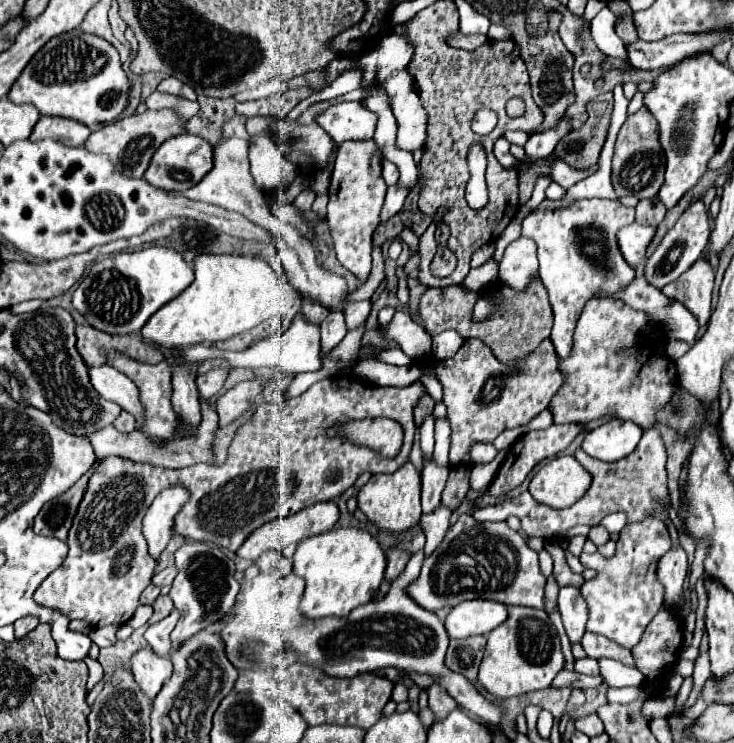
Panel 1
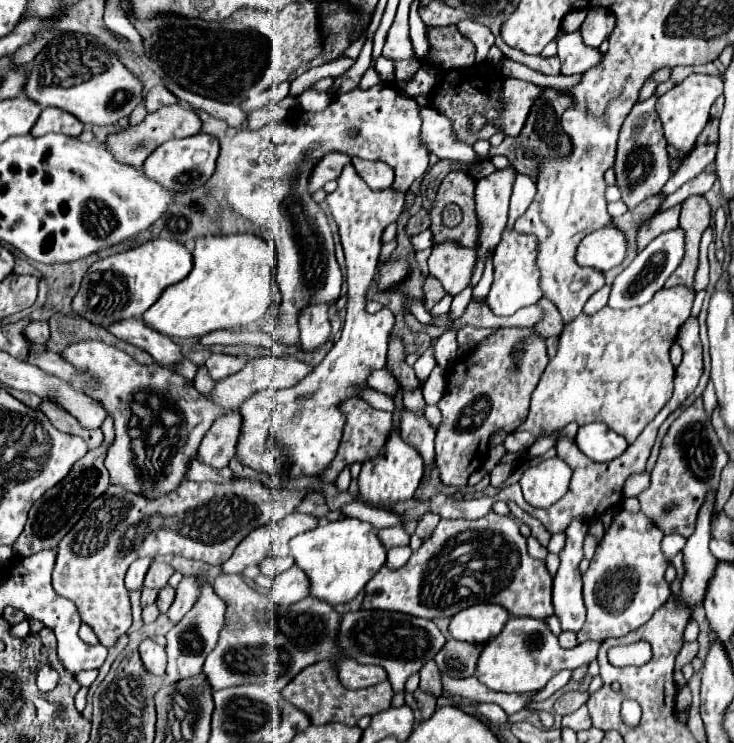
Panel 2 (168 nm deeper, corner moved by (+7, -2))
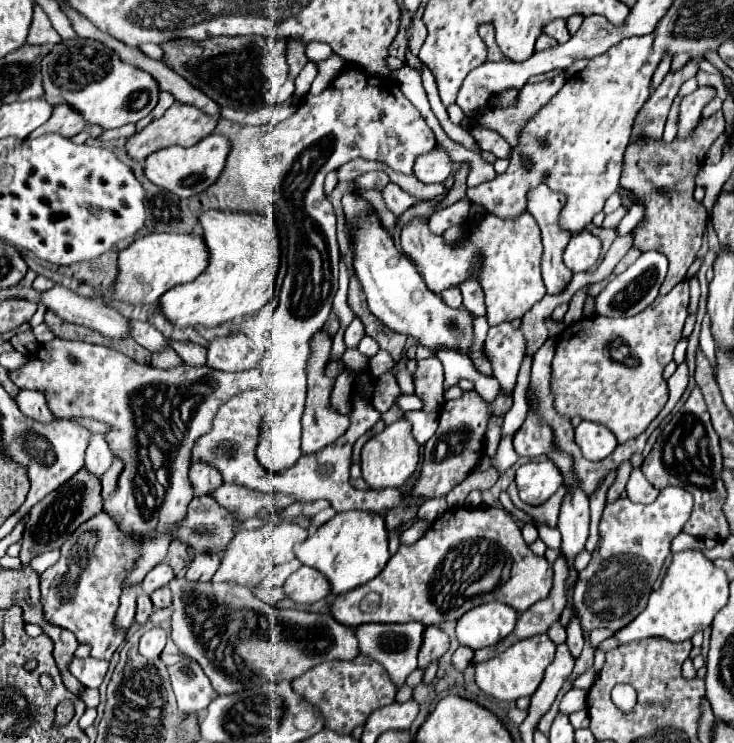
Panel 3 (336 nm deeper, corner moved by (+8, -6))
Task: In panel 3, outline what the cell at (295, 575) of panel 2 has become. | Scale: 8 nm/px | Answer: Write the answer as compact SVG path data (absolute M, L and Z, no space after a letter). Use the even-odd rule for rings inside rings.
M298 568L284 584L286 596L298 604L312 604L330 594L330 584L326 584L326 578L322 572L314 572L314 568Z

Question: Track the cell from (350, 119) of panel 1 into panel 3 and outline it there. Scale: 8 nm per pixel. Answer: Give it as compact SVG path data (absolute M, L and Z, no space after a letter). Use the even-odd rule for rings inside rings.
M330 56L326 60L316 62L316 68L318 68L318 74L316 74L314 82L312 82L310 94L320 94L324 88L328 88L330 82L334 80L334 76L338 76L338 72L342 72L344 60L340 56Z

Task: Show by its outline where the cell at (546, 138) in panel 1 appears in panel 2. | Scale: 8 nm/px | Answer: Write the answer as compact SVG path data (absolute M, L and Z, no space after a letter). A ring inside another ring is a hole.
M509 164L507 168L495 170L493 174L481 178L475 188L475 204L481 226L479 246L477 246L477 266L471 278L471 286L475 286L483 274L483 260L493 246L499 244L503 228L507 224L509 198L513 190L517 170Z

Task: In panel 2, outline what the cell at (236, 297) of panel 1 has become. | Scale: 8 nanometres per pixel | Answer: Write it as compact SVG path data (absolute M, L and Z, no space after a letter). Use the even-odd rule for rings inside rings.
M233 234L233 236L207 236L207 238L197 238L197 240L195 240L195 250L193 250L193 270L191 270L191 274L189 274L185 280L181 280L179 284L173 284L171 288L167 288L167 292L163 292L161 300L155 302L153 308L149 308L151 312L145 312L145 314L143 314L143 322L145 322L149 328L153 328L153 330L157 330L157 332L161 332L161 334L165 334L165 336L171 336L171 338L201 338L201 336L205 336L205 334L209 334L209 332L231 330L233 326L247 326L247 324L251 324L251 322L263 318L265 312L269 310L269 306L273 304L273 296L275 296L275 276L273 276L273 274L275 274L275 256L273 256L273 250L271 250L261 238L257 238L257 236L253 236L253 234Z

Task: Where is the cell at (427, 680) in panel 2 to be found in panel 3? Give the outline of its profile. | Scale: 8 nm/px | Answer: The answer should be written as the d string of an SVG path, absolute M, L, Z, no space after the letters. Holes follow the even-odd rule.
M438 626L426 628L426 636L422 640L422 648L418 652L418 666L426 670L426 666L432 660L438 660L450 646L450 638L446 632L442 632Z

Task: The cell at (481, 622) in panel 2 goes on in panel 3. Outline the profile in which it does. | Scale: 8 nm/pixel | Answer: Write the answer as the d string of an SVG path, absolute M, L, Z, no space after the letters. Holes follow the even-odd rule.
M502 602L480 604L466 612L456 626L456 636L462 646L472 650L488 648L504 640L516 626L518 612Z

